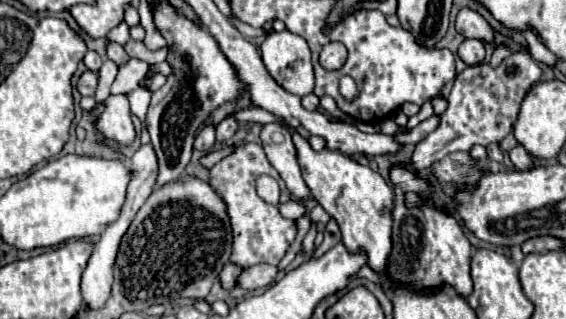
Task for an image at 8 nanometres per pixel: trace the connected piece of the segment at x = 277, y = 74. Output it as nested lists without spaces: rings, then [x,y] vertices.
[[[288,30],[268,34],[260,46],[270,76],[288,92],[306,96],[314,90],[314,68],[308,42]]]

